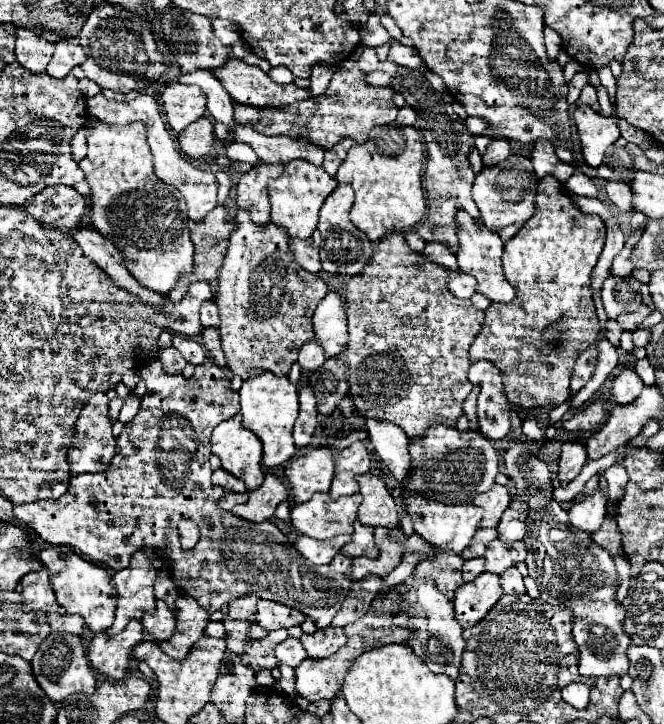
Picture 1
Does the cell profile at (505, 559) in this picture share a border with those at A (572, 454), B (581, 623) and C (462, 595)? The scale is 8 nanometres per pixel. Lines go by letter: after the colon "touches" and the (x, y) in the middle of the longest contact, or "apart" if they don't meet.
A: apart
B: touches (527, 549)
C: touches (492, 572)

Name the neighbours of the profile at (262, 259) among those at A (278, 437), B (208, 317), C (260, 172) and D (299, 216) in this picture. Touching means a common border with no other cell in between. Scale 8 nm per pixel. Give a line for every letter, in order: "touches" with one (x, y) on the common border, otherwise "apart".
A: touches (269, 371)
B: touches (218, 312)
C: touches (251, 216)
D: touches (281, 227)

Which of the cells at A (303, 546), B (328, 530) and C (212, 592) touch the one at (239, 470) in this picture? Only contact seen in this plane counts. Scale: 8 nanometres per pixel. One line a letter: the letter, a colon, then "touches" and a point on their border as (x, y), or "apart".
A: apart
B: apart
C: touches (213, 429)

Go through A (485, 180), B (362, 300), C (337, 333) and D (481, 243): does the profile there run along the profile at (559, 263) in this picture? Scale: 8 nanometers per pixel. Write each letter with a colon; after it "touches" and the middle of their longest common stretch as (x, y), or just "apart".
A: touches (534, 203)
B: touches (474, 337)
C: apart
D: touches (506, 278)

